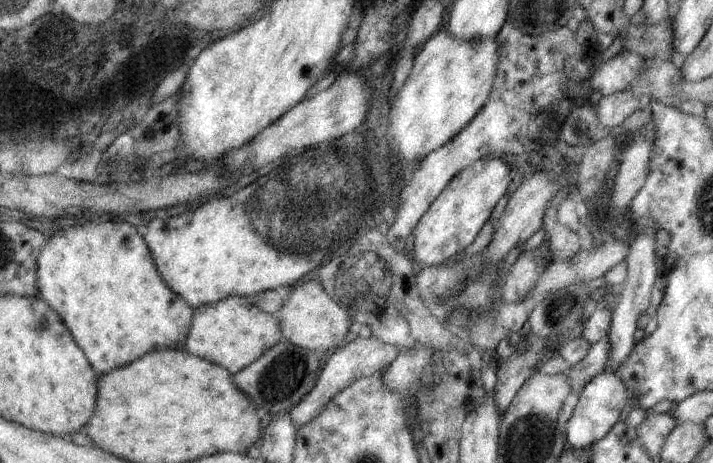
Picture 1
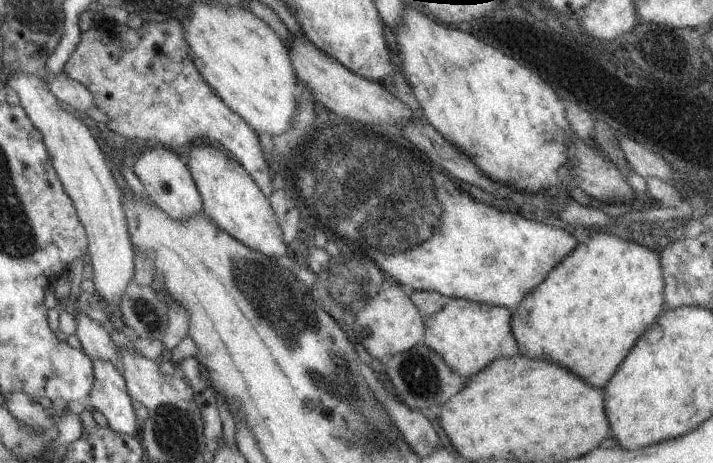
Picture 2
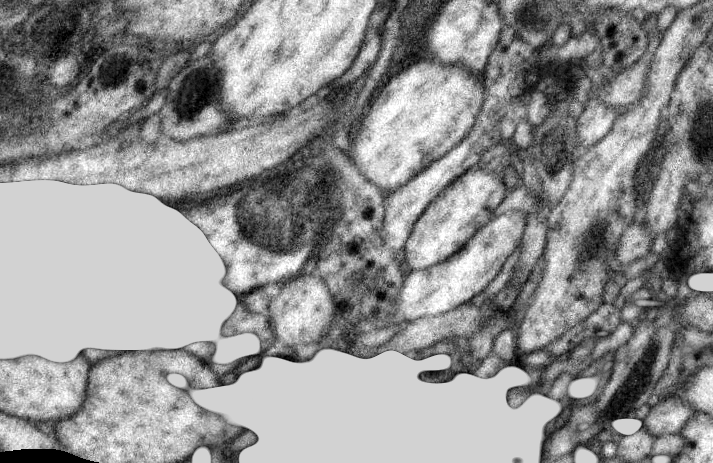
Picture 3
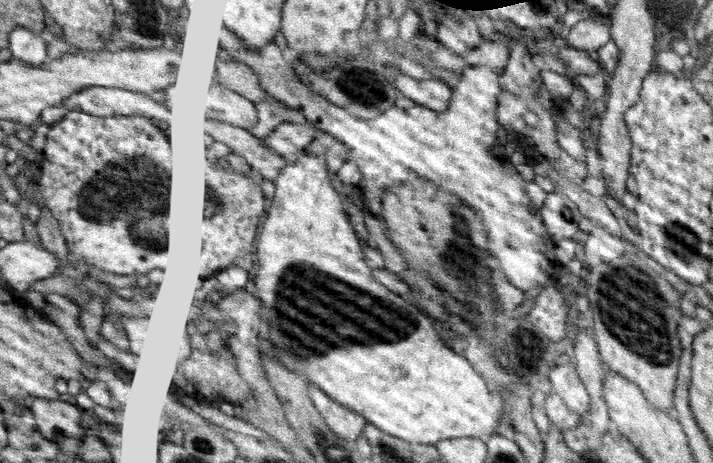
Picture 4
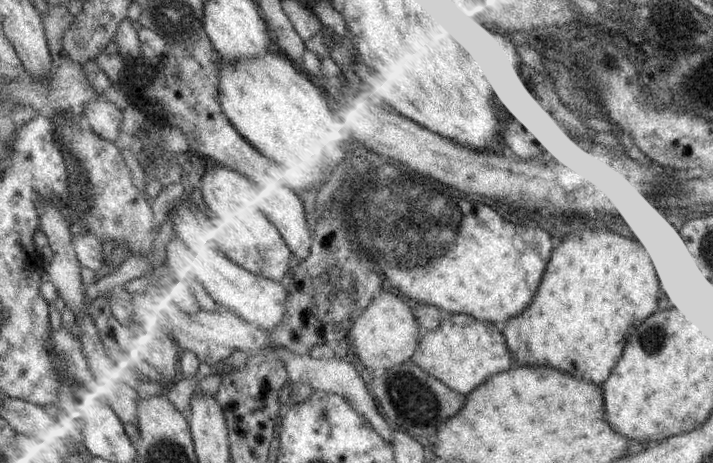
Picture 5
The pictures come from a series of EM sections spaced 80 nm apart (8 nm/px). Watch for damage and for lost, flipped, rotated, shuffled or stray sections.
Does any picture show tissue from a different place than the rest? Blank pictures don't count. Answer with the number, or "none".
4

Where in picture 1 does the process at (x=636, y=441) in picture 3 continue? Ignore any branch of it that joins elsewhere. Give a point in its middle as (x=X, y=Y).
(x=651, y=433)

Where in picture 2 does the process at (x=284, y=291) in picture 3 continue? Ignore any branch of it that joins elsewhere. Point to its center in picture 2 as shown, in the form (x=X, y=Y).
(x=389, y=325)

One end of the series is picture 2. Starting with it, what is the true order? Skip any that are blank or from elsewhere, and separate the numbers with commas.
2, 1, 5, 3

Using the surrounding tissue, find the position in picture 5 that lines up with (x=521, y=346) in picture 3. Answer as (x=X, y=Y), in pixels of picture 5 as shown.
(x=173, y=362)

